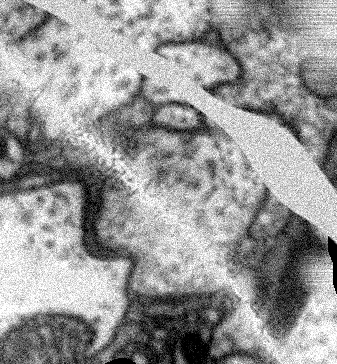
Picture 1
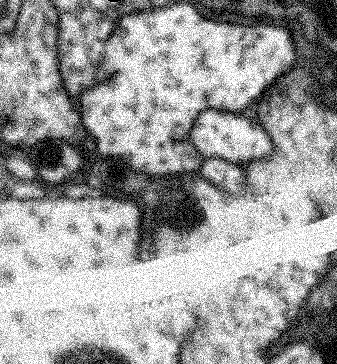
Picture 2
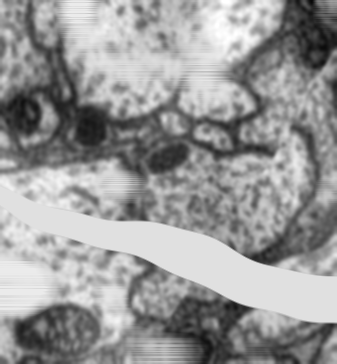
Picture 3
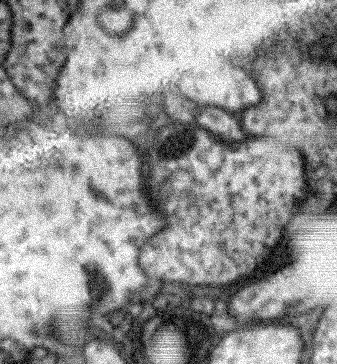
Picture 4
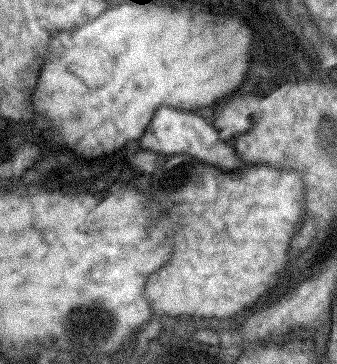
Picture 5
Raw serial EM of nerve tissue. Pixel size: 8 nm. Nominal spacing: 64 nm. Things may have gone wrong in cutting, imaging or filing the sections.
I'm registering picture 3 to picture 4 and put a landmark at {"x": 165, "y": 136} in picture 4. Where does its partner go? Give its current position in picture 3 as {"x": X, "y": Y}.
{"x": 162, "y": 149}

